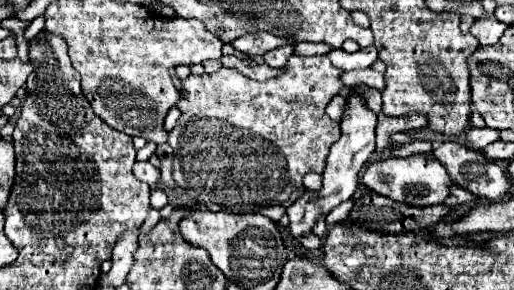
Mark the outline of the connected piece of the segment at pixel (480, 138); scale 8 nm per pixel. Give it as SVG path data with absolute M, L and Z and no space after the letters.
M472 127L472 129L466 133L466 139L468 139L468 147L472 147L472 149L476 149L476 151L482 151L488 143L492 143L492 141L498 139L498 133L492 131L492 129L488 129L488 127L484 127L484 129Z

